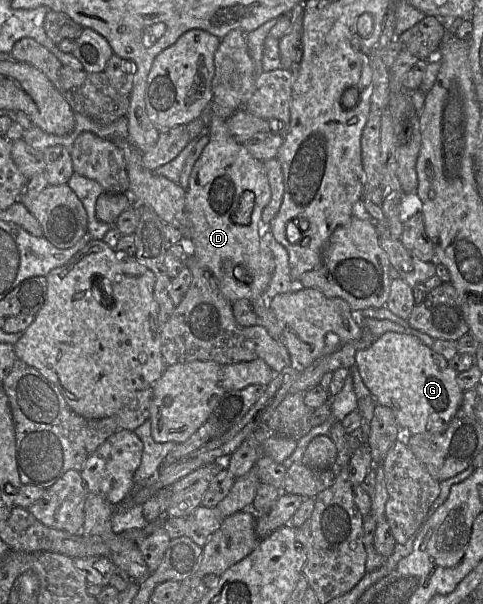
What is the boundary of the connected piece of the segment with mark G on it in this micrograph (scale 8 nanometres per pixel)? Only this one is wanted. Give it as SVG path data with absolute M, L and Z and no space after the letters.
M386 332L354 356L359 376L377 404L391 409L405 434L441 433L456 414L463 397L457 373L447 360L408 333Z

